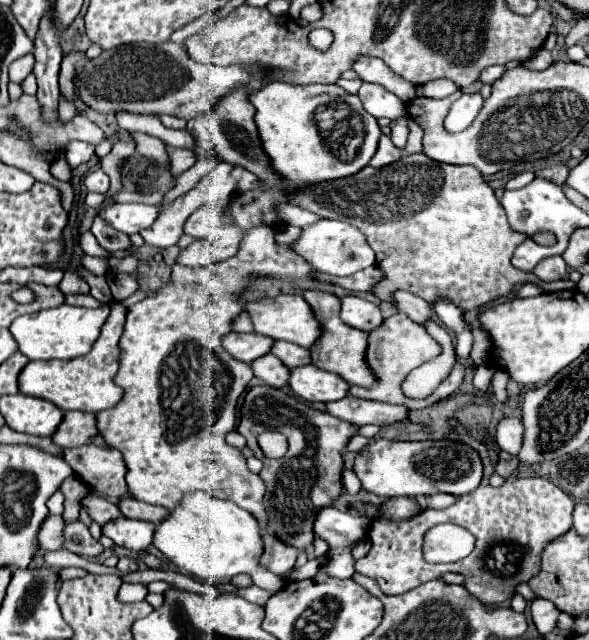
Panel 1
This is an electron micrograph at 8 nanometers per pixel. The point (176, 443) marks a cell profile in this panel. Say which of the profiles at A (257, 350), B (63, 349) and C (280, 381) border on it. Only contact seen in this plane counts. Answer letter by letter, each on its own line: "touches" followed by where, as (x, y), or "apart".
A: touches (229, 352)
B: apart
C: touches (252, 370)

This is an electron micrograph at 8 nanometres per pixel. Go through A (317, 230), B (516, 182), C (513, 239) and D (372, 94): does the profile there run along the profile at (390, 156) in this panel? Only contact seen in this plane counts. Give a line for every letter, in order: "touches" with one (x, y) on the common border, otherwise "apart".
A: apart
B: apart
C: touches (386, 164)
D: apart

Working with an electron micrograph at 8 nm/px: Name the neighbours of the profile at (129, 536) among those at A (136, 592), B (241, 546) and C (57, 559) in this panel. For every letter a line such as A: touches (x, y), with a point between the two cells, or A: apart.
A: apart
B: touches (153, 533)
C: apart

